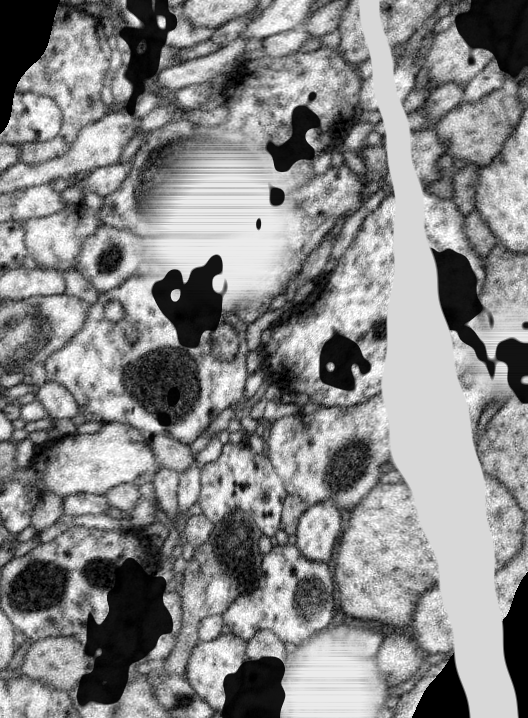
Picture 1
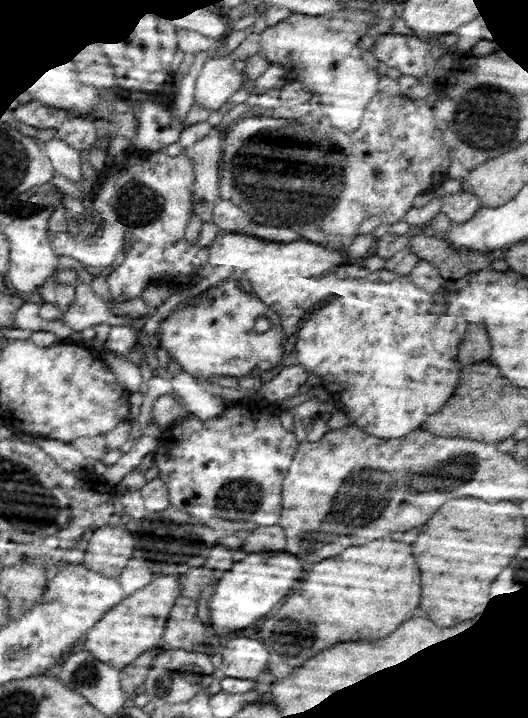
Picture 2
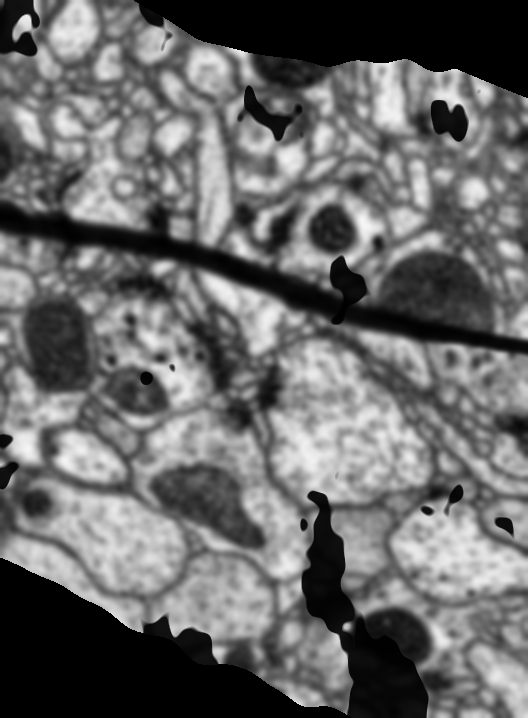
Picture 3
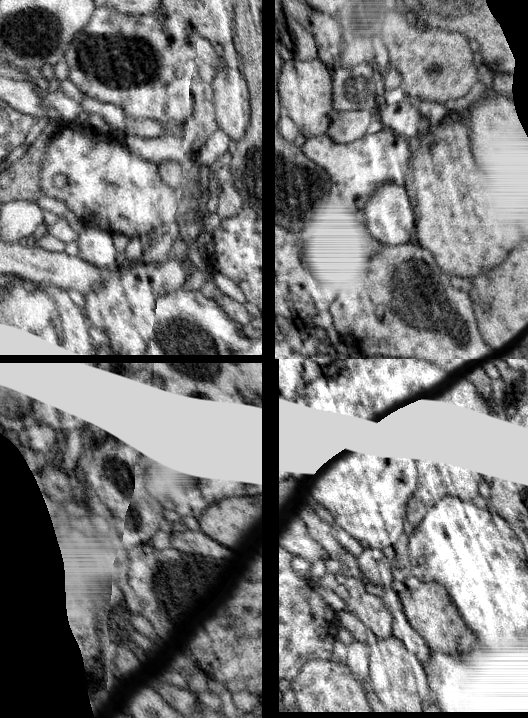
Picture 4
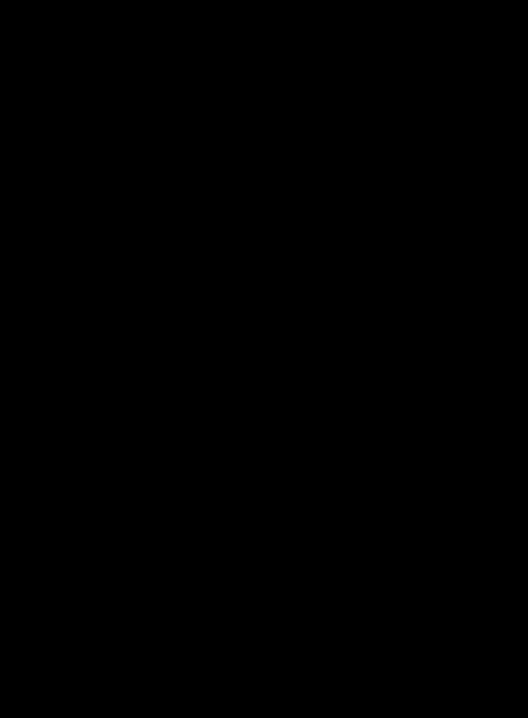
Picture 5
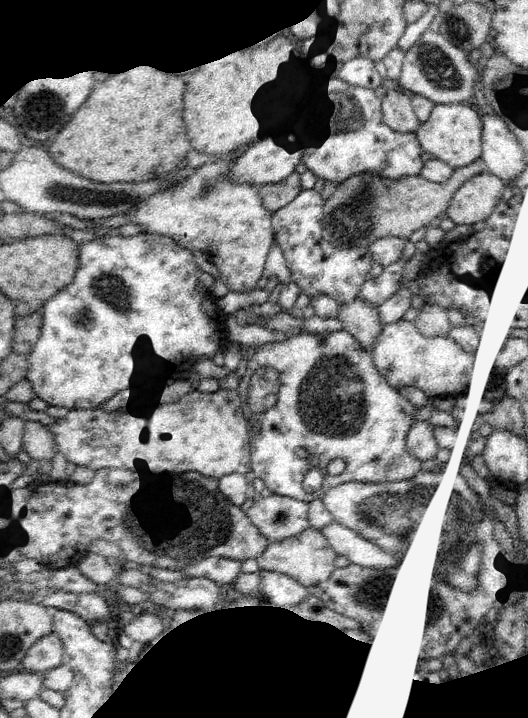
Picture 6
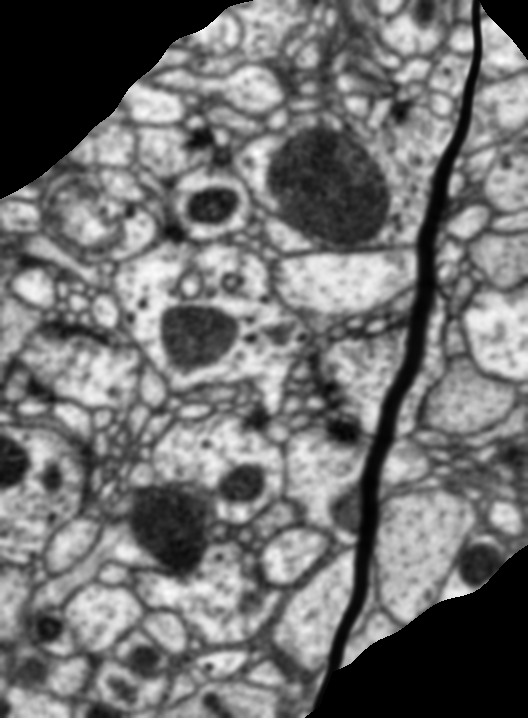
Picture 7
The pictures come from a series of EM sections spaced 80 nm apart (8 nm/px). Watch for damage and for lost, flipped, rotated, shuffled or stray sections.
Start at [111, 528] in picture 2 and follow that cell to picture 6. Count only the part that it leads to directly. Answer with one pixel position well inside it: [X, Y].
[473, 202]

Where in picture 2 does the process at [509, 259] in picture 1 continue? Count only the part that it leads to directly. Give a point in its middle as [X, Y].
[487, 408]

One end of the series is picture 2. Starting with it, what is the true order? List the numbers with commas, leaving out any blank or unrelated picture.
2, 3, 4, 7, 1, 6

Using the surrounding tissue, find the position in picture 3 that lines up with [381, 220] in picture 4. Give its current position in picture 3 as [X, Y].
[103, 456]

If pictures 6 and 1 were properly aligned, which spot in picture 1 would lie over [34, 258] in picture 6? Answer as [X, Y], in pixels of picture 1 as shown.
[521, 295]

